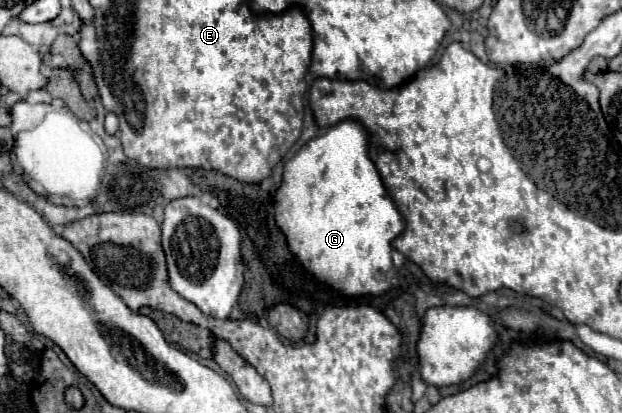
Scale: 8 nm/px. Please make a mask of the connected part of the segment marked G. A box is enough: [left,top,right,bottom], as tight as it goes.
[275,120,403,298]

